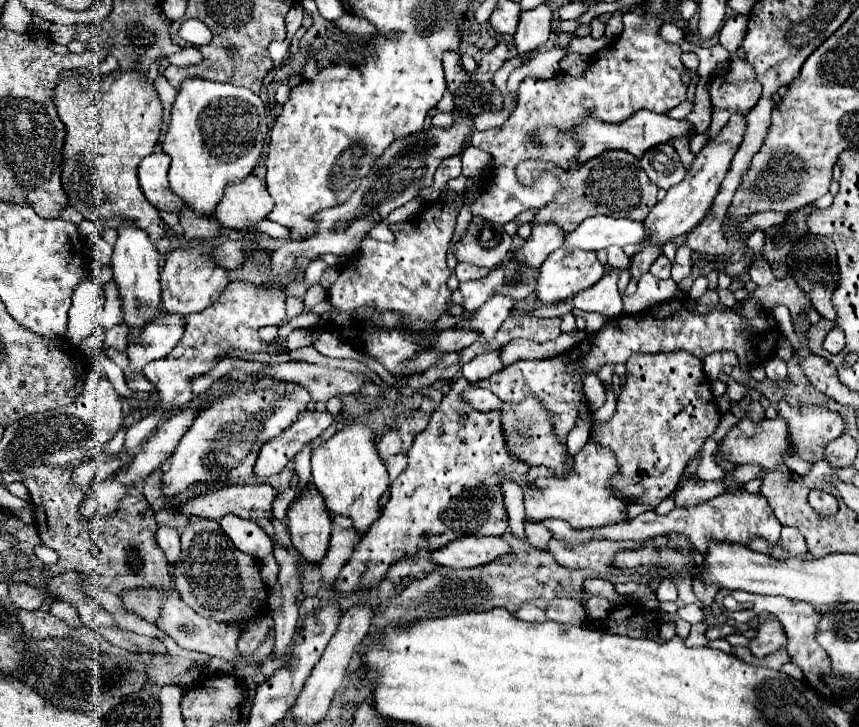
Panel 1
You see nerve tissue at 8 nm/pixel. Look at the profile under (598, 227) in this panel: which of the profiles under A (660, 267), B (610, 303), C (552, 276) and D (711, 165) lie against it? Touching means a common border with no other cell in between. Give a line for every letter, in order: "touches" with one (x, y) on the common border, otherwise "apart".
A: apart
B: apart
C: touches (578, 248)
D: touches (646, 233)

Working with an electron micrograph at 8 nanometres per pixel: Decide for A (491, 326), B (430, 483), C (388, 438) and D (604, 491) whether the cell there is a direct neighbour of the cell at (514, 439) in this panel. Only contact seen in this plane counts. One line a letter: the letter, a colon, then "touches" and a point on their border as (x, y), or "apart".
A: apart
B: touches (503, 436)
C: apart
D: touches (568, 474)

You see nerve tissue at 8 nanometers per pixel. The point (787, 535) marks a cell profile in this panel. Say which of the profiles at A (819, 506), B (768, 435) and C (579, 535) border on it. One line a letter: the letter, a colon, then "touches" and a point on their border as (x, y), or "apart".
A: apart
B: apart
C: touches (779, 535)

